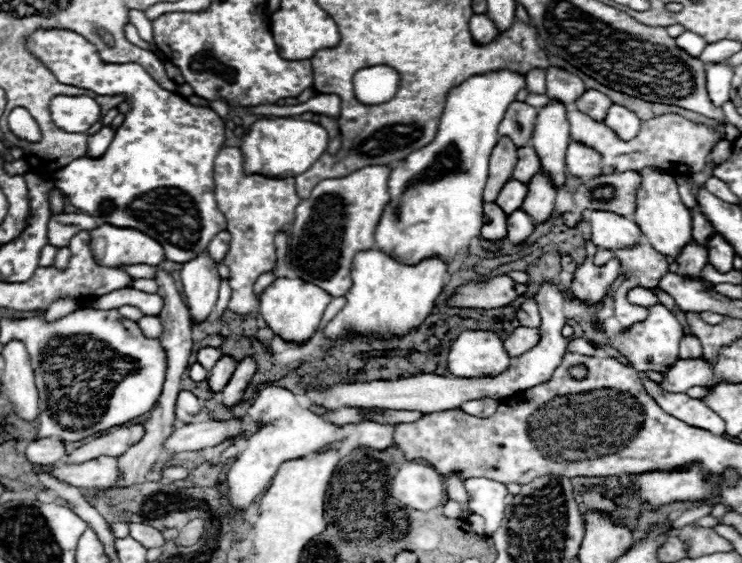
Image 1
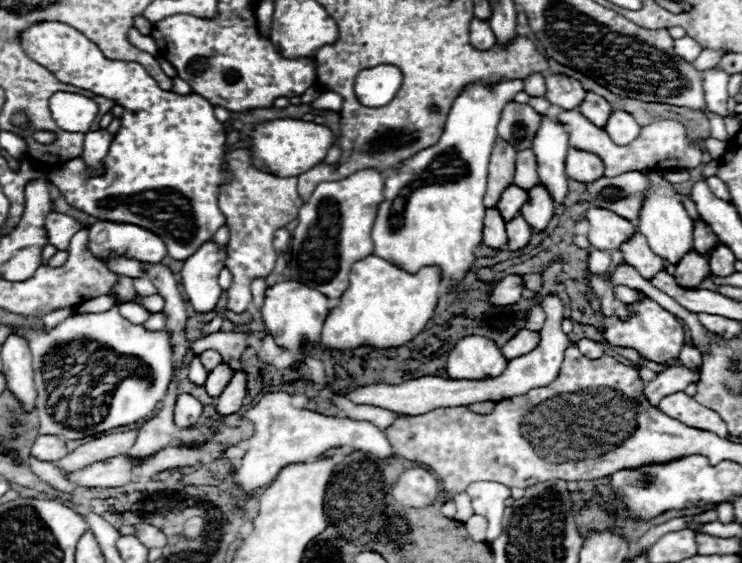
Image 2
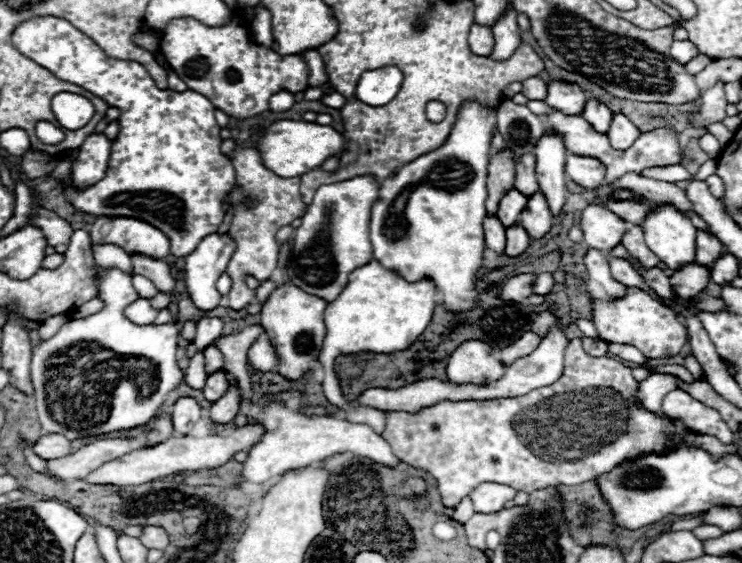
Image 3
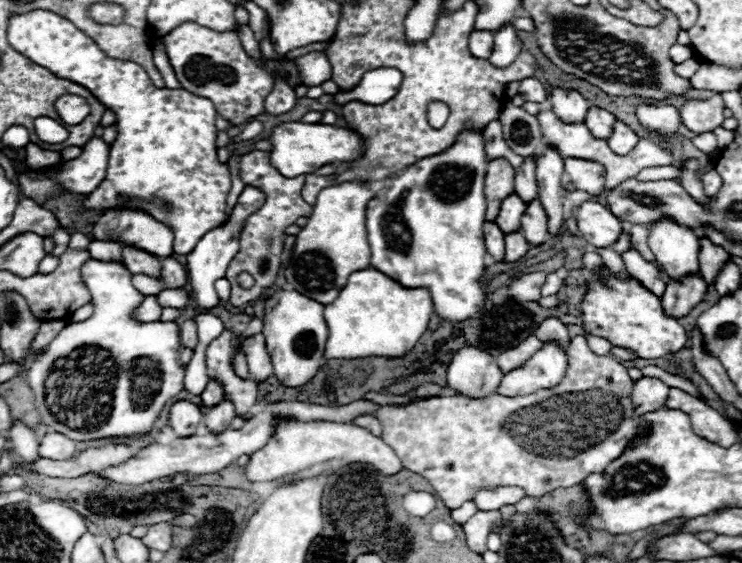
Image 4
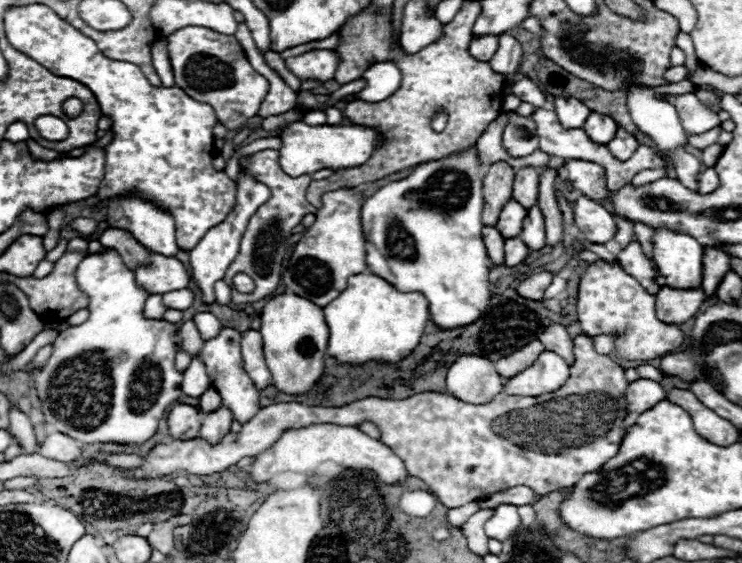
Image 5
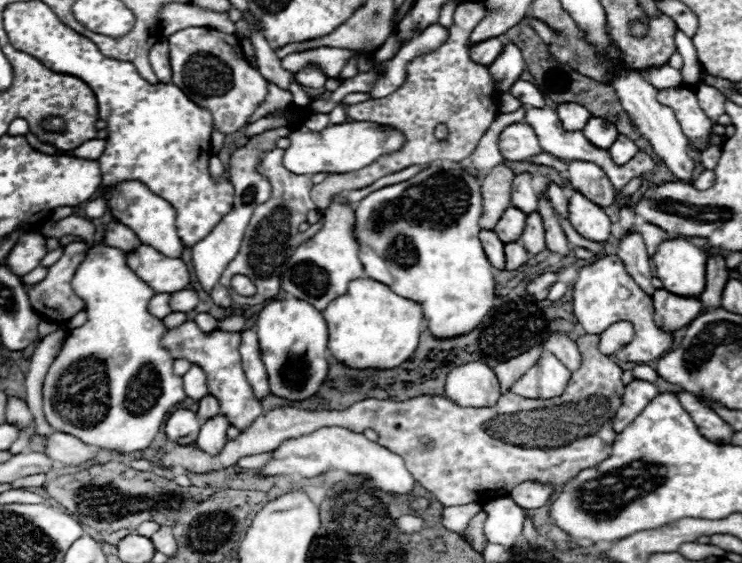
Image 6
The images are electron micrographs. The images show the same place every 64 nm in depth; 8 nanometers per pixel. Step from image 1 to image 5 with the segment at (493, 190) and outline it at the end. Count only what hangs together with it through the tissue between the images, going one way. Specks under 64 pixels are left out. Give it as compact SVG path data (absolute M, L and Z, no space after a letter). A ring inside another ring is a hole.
M496 162L490 166L484 178L484 212L482 224L494 226L506 202L512 200L512 182L514 182L514 168L506 162Z

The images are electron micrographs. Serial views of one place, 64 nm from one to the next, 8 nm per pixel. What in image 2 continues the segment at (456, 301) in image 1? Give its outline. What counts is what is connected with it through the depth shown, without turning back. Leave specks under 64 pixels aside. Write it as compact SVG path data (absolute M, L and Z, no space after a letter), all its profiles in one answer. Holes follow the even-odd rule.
M510 274L504 276L500 282L496 282L492 294L490 294L490 302L492 304L516 304L518 300L522 300L522 288L524 288L524 280L518 274Z

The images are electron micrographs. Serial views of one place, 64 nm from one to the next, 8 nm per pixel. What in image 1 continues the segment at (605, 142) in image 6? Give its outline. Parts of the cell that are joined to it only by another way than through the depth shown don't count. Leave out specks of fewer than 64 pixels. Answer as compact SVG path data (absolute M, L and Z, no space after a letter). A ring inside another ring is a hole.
M586 90L582 94L582 98L578 98L578 102L576 102L578 110L586 112L594 120L604 120L610 104L612 104L612 100L598 90Z

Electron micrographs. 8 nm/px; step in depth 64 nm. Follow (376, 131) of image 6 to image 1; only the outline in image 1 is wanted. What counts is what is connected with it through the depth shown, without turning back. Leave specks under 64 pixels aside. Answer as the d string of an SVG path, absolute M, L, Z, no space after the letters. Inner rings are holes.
M262 118L250 126L242 140L240 150L244 154L244 170L248 174L266 174L274 178L298 176L326 152L328 142L326 128L314 122L304 122L300 118Z

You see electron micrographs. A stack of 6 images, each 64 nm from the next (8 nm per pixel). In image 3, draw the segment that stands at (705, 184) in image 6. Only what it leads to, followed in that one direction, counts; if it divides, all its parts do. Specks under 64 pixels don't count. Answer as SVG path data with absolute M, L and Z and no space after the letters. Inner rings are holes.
M716 174L708 176L708 178L706 178L706 184L708 184L708 190L710 190L712 196L720 198L720 196L724 194L724 184L722 184L722 178L720 178L720 176L716 176Z

